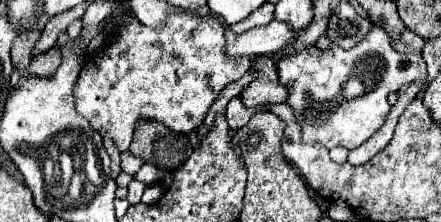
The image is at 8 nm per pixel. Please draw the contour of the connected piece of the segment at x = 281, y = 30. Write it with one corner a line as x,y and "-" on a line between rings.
272,21
264,27
254,27
240,35
226,29
226,43
230,57
274,55
282,51
288,43
292,43
294,37
296,33
292,33
292,29
282,21

